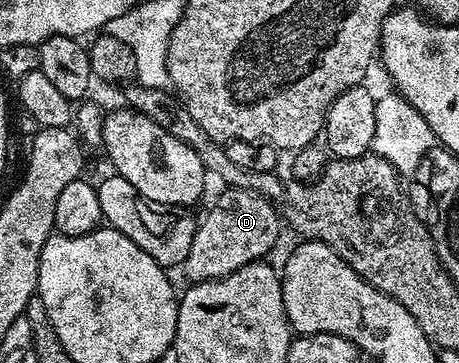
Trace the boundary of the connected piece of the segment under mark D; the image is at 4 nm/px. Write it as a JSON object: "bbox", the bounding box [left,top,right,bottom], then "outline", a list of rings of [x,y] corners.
{"bbox":[182,187,282,284],"outline":[[[225,187],[223,191],[224,193],[217,198],[216,205],[205,214],[204,220],[202,216],[202,219],[197,223],[194,242],[190,242],[190,254],[186,254],[184,259],[182,271],[184,271],[184,276],[188,282],[192,284],[226,278],[242,266],[263,261],[267,257],[264,255],[275,246],[276,239],[280,236],[282,217],[271,202],[263,200],[255,192],[229,187]]]}

